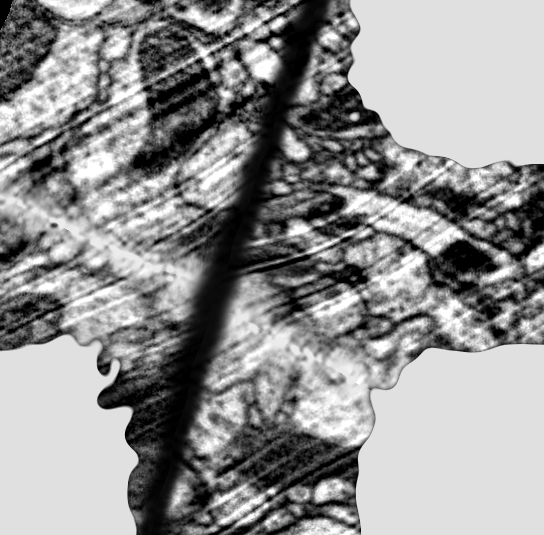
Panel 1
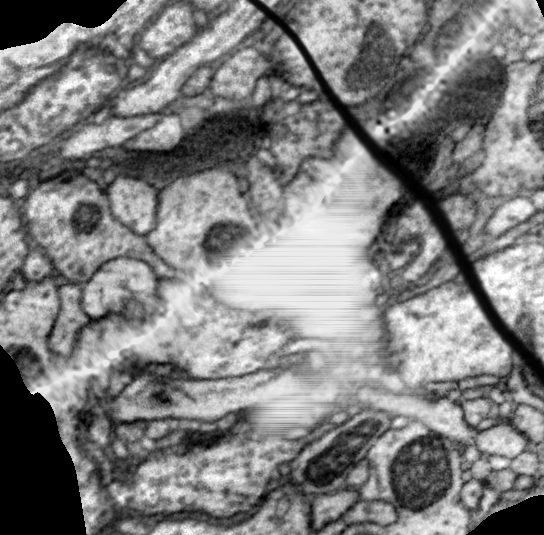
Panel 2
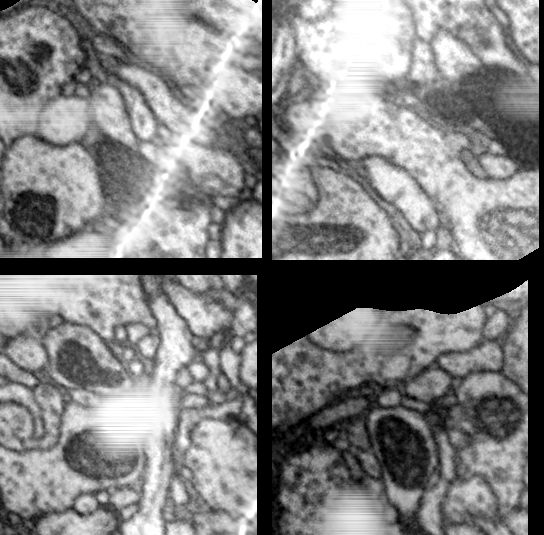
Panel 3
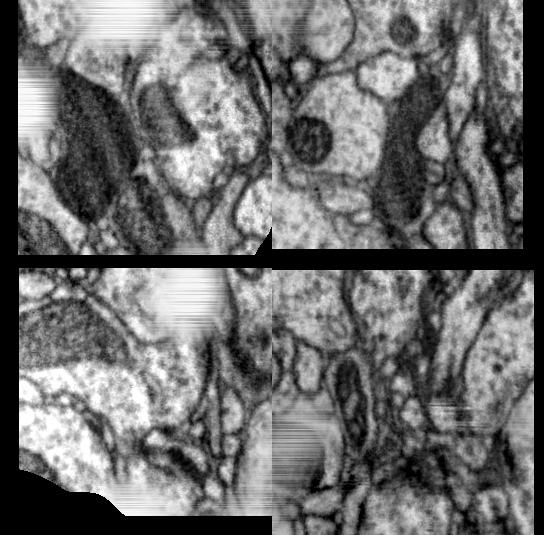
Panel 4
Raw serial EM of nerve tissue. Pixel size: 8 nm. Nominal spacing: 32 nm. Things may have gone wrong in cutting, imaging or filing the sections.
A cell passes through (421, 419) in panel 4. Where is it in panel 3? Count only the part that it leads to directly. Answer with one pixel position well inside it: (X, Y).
(148, 345)

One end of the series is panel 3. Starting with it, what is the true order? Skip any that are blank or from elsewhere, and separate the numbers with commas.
3, 1, 2, 4

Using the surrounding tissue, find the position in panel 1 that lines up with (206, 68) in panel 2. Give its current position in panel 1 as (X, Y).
(263, 528)

